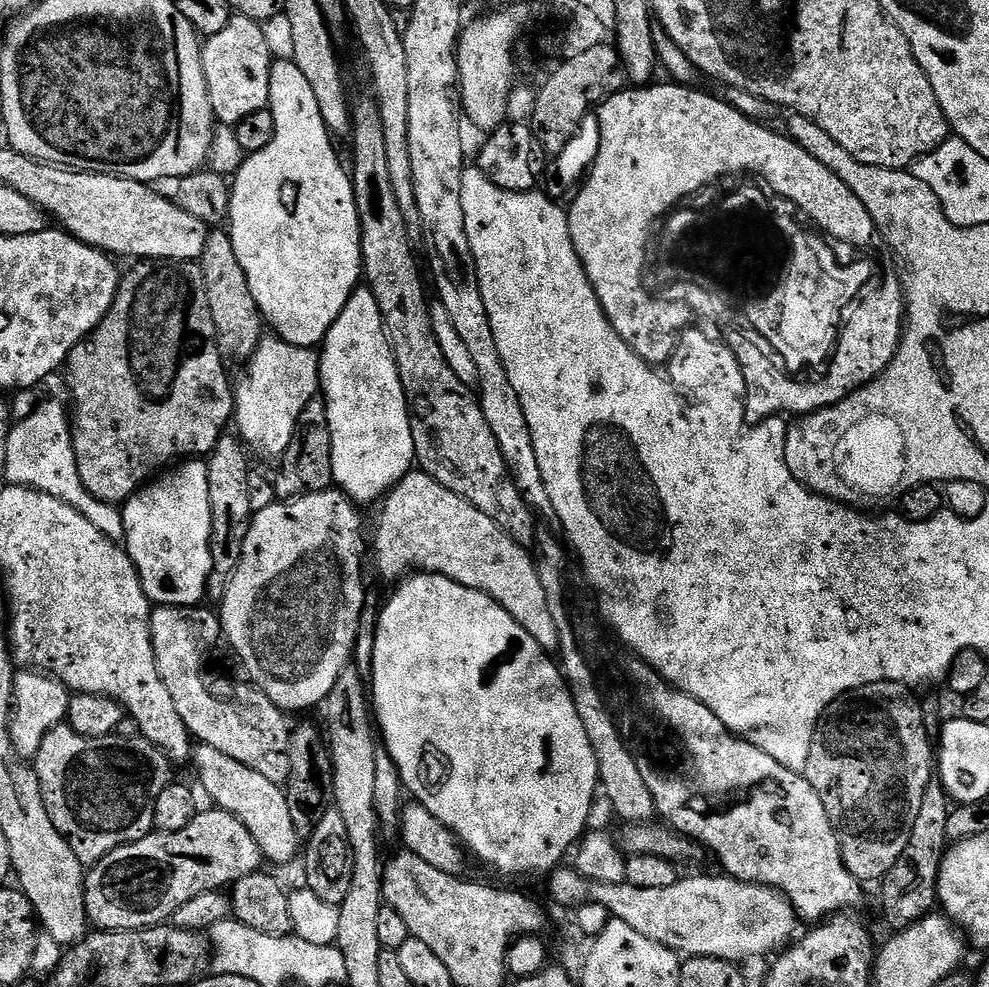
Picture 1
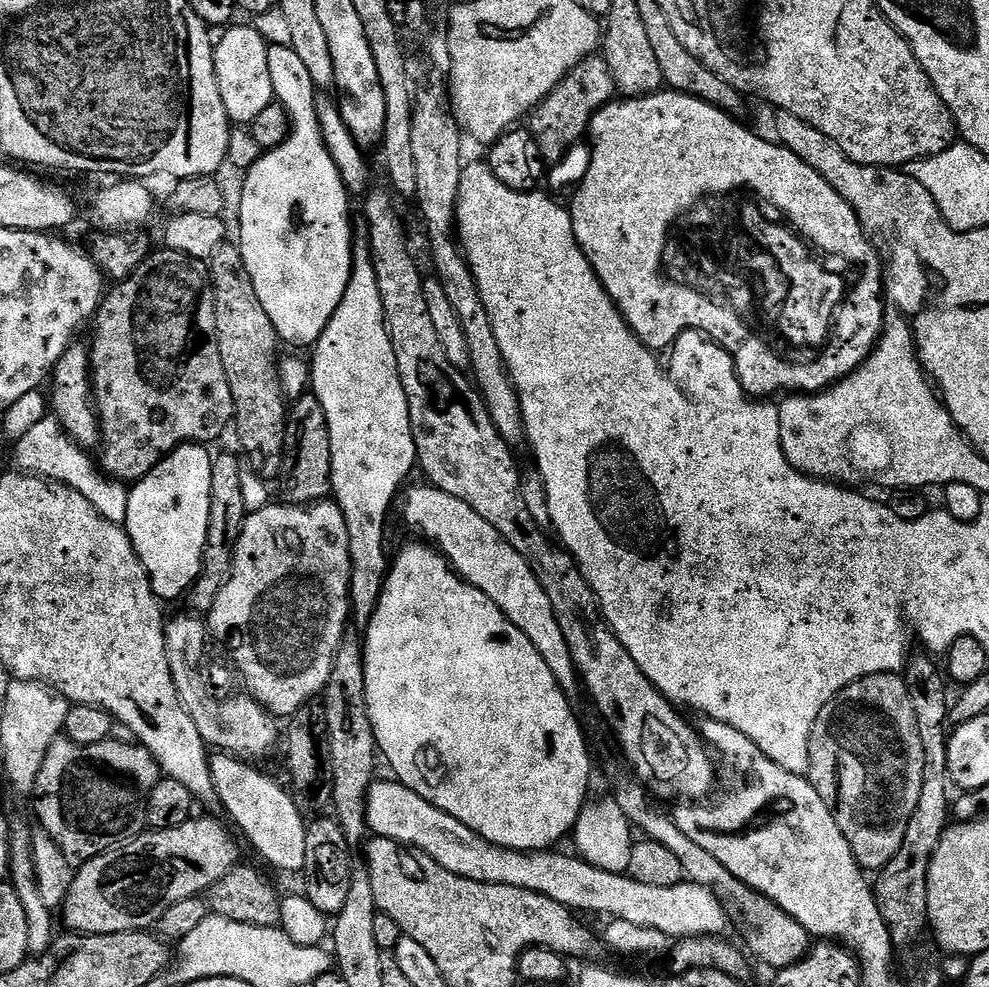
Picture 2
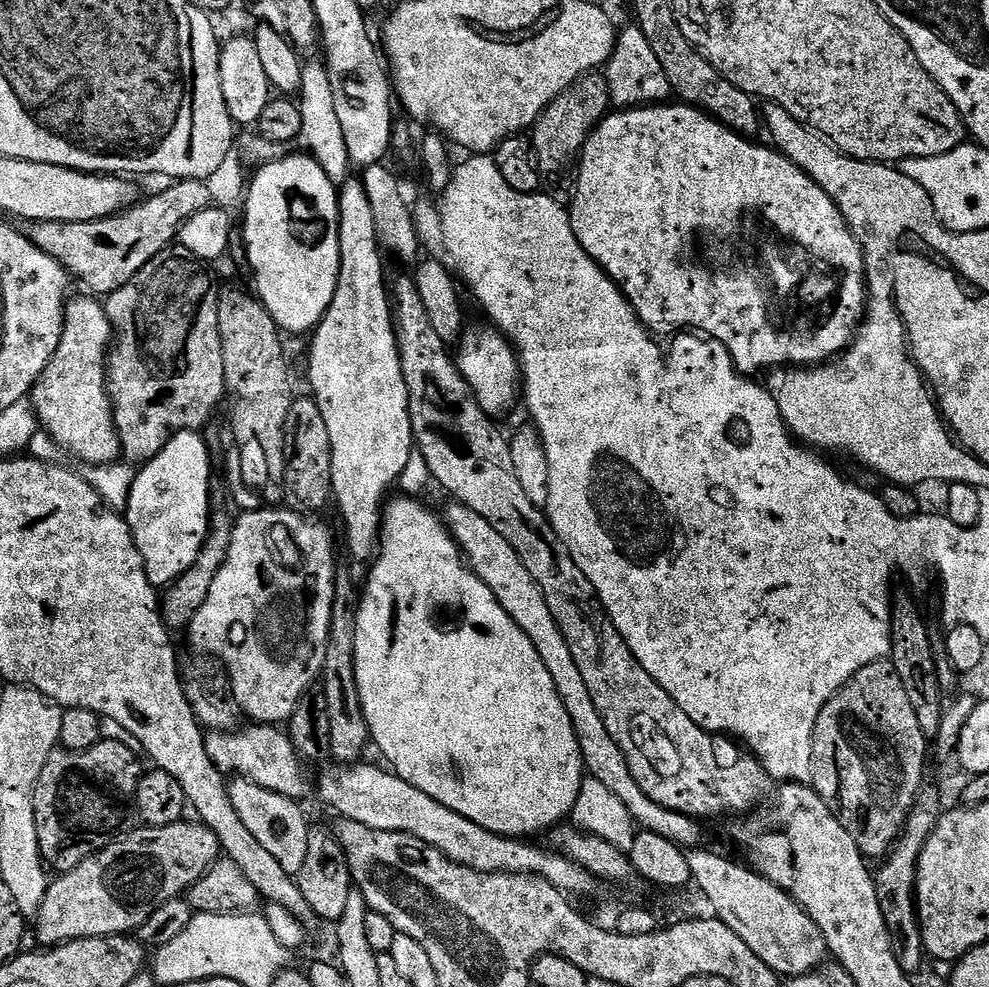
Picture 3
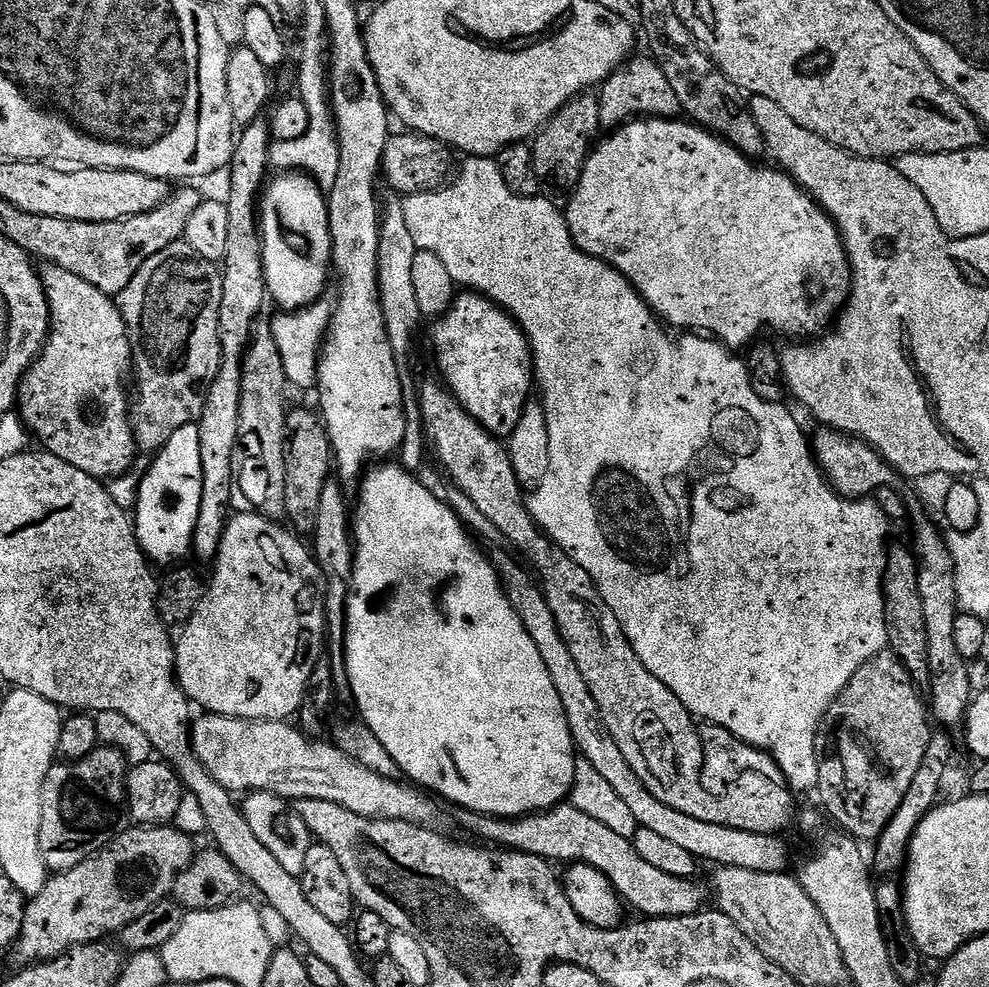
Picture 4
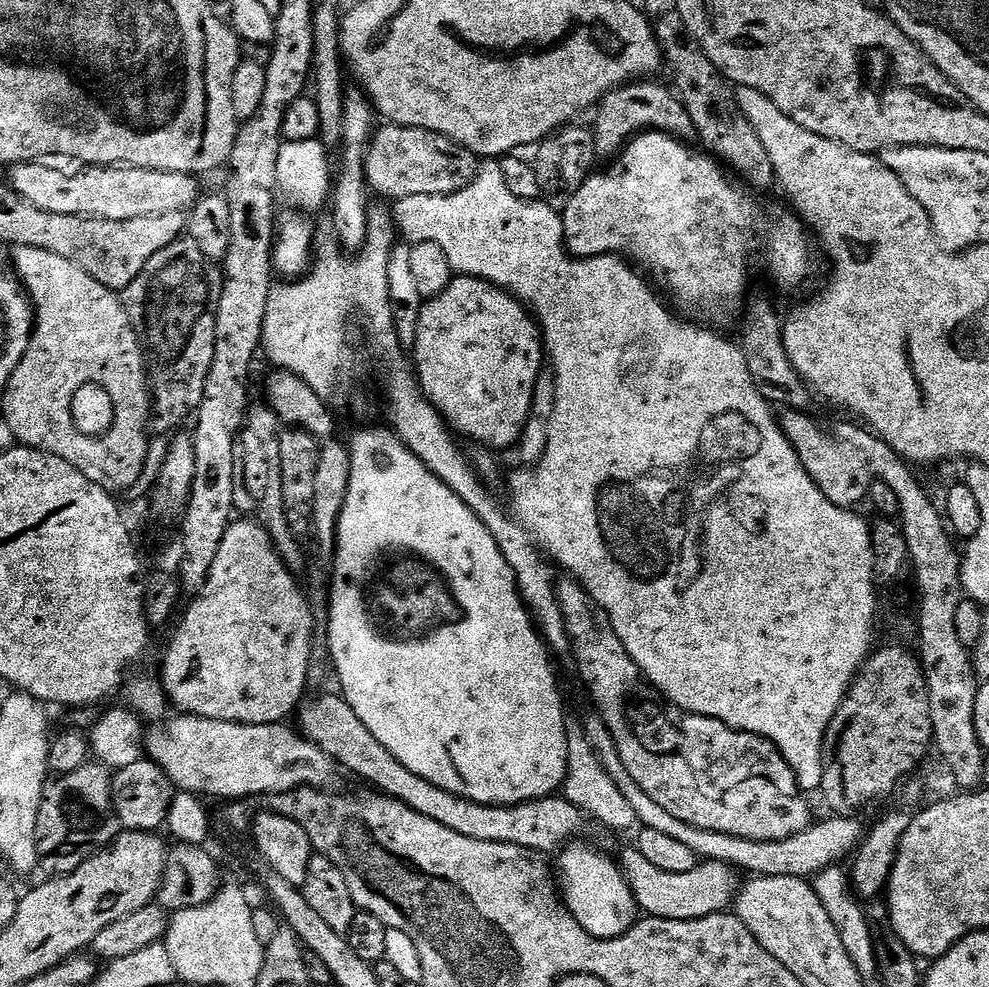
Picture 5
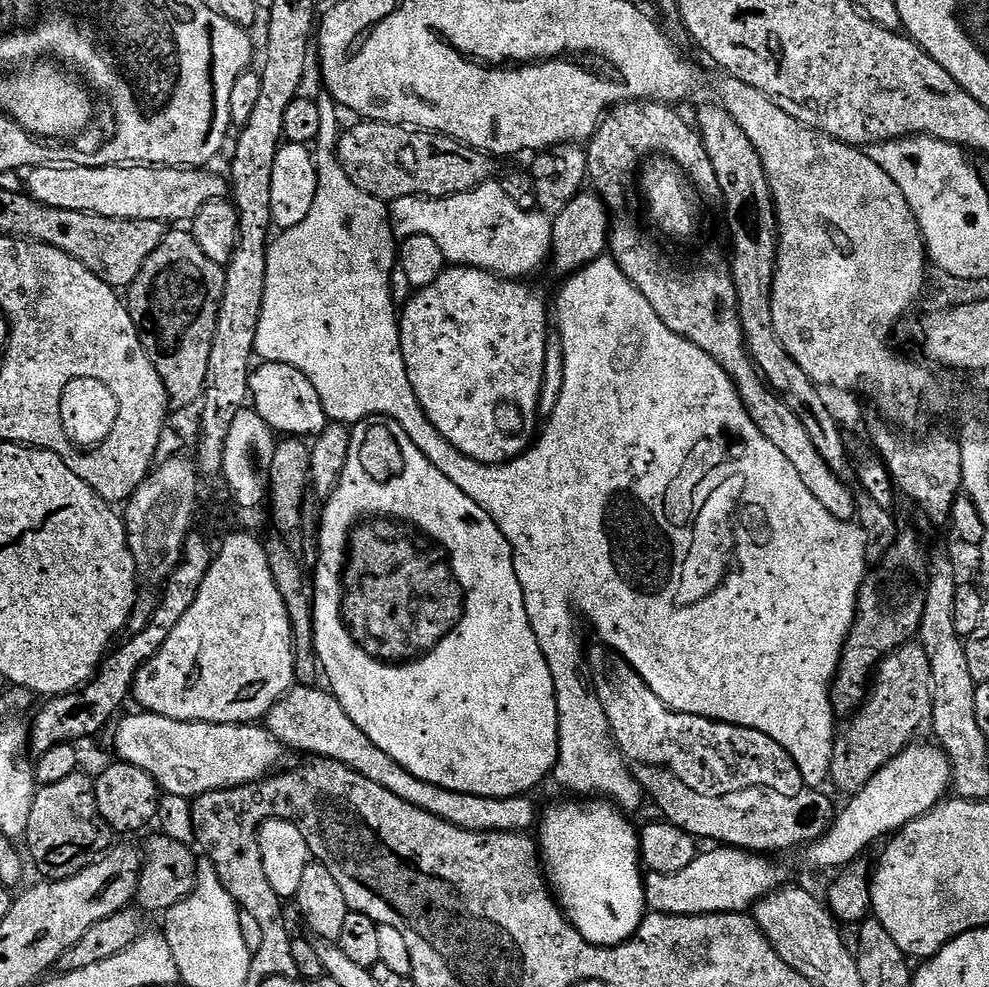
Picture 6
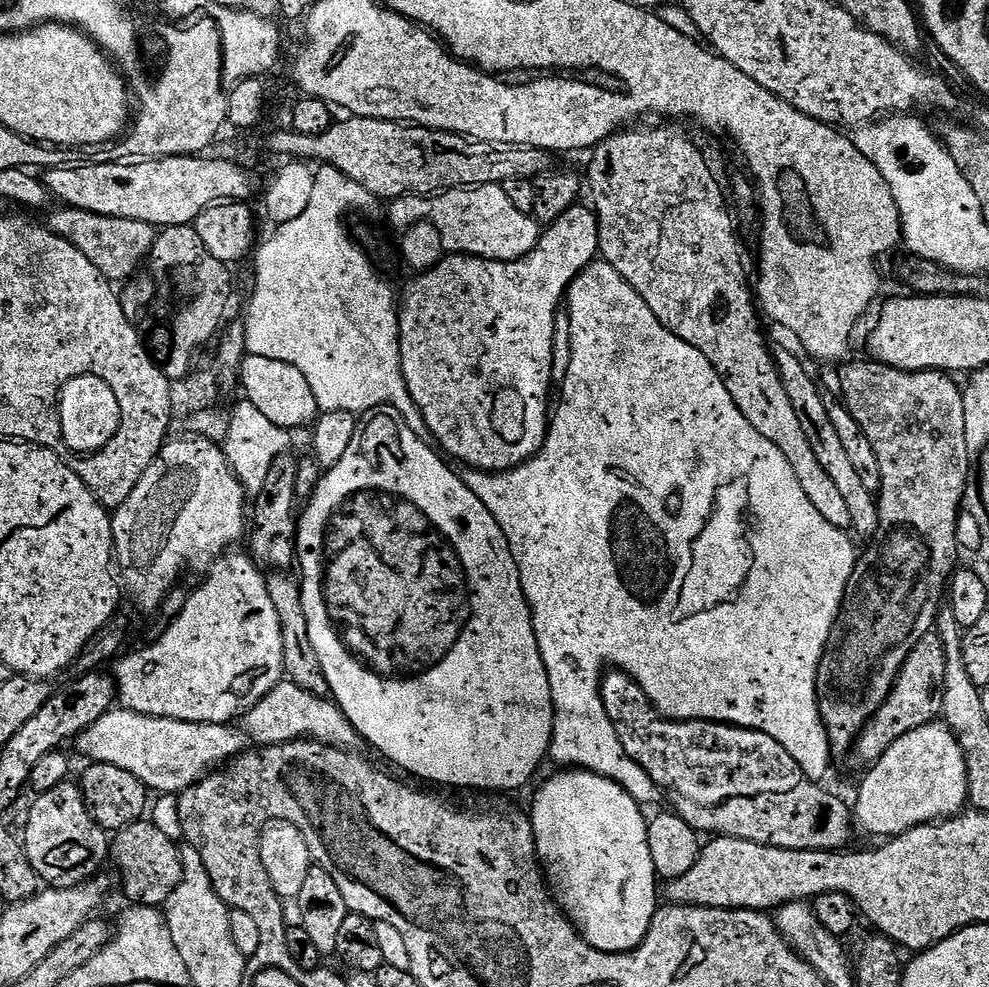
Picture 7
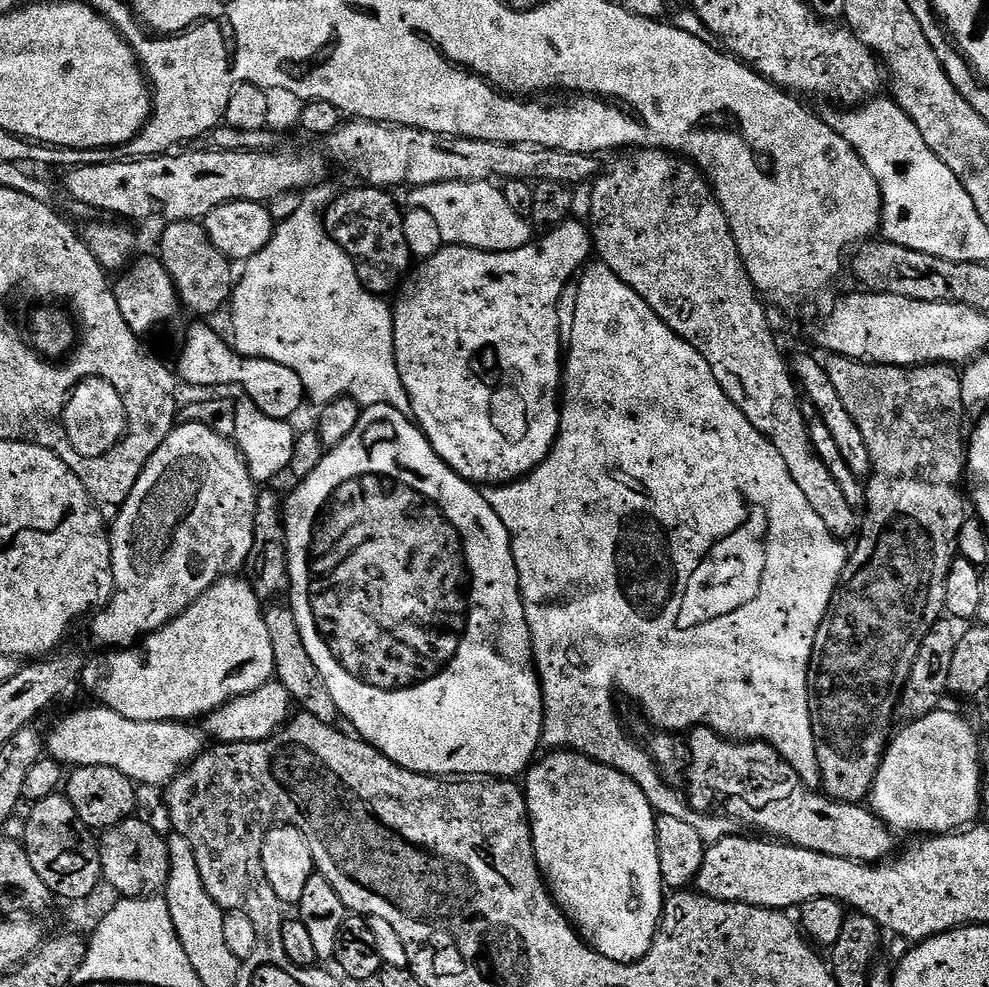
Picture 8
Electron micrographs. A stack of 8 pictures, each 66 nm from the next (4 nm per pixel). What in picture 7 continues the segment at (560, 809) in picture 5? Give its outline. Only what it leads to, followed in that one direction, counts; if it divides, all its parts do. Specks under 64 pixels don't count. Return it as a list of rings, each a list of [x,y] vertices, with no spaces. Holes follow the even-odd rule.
[[[287,678],[280,681],[242,717],[242,731],[253,745],[269,748],[275,744],[285,744],[295,740],[317,740],[329,744],[331,748],[356,750],[361,747],[360,736],[346,718],[346,714],[331,699],[316,696],[310,690],[302,690]]]

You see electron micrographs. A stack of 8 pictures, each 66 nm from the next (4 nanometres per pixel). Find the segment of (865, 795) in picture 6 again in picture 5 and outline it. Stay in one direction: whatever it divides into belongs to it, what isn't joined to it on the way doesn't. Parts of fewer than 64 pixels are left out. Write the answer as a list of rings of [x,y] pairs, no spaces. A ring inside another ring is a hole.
[[[591,714],[584,720],[582,735],[584,740],[592,747],[592,752],[600,760],[600,765],[606,770],[606,774],[622,790],[622,798],[630,802],[630,810],[634,810],[637,825],[658,830],[661,834],[667,834],[670,838],[675,838],[677,842],[693,850],[696,856],[702,860],[722,861],[733,868],[742,871],[746,870],[754,876],[768,877],[802,877],[809,879],[816,874],[824,872],[825,869],[841,863],[858,848],[862,840],[862,828],[860,824],[848,814],[836,814],[833,820],[824,820],[813,823],[812,827],[802,830],[796,836],[775,840],[774,842],[752,842],[750,839],[734,838],[734,834],[718,834],[718,830],[698,830],[698,826],[690,826],[686,822],[681,822],[671,814],[662,810],[634,778],[630,778],[630,770],[622,762],[618,754],[618,746],[610,734],[610,730],[604,724],[604,719],[599,714]]]

